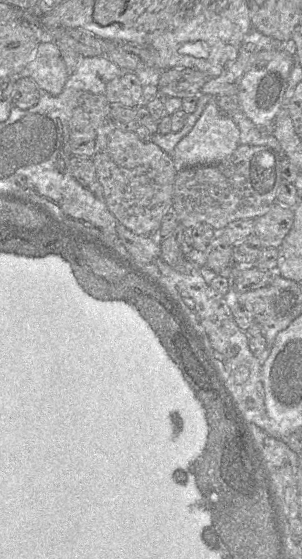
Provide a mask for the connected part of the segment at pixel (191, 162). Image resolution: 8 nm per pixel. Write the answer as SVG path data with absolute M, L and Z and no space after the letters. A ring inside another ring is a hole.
M215 97L208 102L192 130L176 145L173 161L177 173L191 166L219 163L229 157L238 145L239 129L229 116L220 111Z

